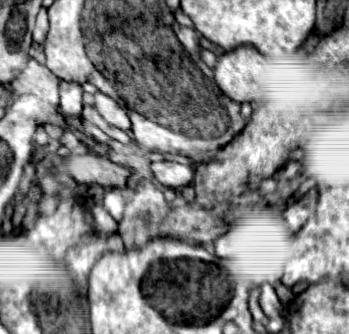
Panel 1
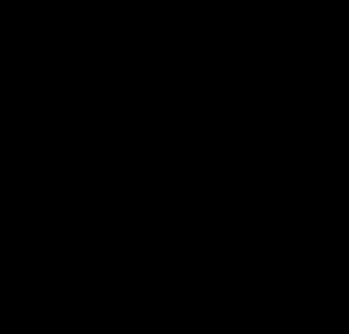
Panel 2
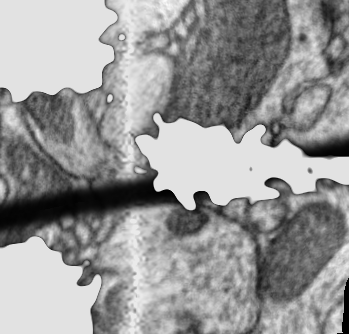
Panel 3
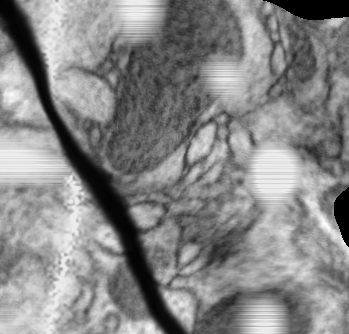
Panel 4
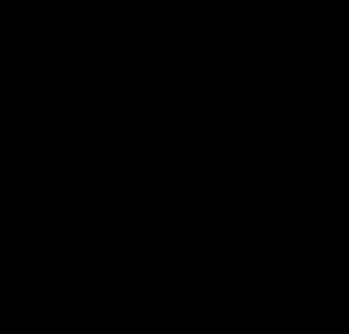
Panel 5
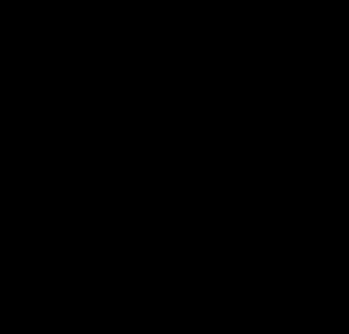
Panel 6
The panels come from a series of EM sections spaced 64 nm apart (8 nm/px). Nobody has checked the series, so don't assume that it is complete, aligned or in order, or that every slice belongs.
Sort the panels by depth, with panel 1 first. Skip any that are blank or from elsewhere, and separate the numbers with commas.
1, 4, 3

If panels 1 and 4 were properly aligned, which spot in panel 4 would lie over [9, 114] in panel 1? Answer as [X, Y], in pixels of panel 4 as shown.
[314, 163]

